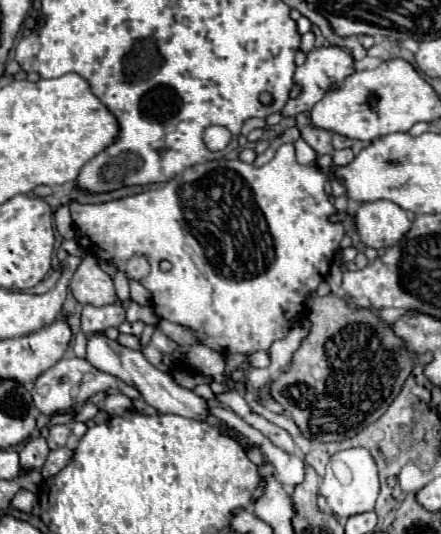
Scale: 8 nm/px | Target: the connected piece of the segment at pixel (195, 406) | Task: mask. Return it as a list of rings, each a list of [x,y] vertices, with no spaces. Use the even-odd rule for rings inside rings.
[[[91,333],[87,337],[87,361],[95,369],[99,369],[103,373],[109,373],[113,377],[119,377],[121,381],[125,381],[125,383],[133,385],[135,389],[139,389],[145,403],[155,407],[159,413],[175,413],[175,415],[191,417],[191,419],[205,419],[209,415],[205,399],[197,397],[191,389],[185,389],[185,387],[177,385],[171,375],[167,375],[167,373],[159,371],[155,365],[151,365],[143,357],[141,351],[129,349],[129,347],[121,345],[119,341],[109,339],[105,333]]]

